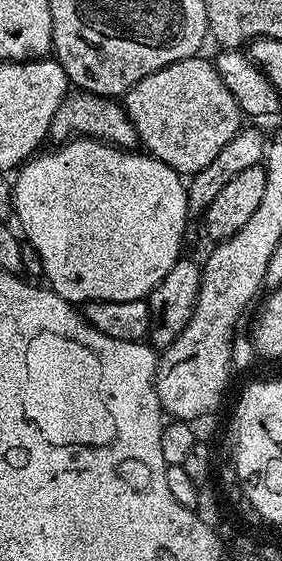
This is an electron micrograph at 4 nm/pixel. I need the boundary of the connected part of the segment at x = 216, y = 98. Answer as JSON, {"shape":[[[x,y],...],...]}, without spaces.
{"shape":[[[201,58],[175,61],[143,77],[123,96],[123,106],[135,125],[140,146],[182,177],[207,169],[219,149],[243,127],[243,116],[235,97],[231,97],[231,89],[223,85],[216,66]]]}

